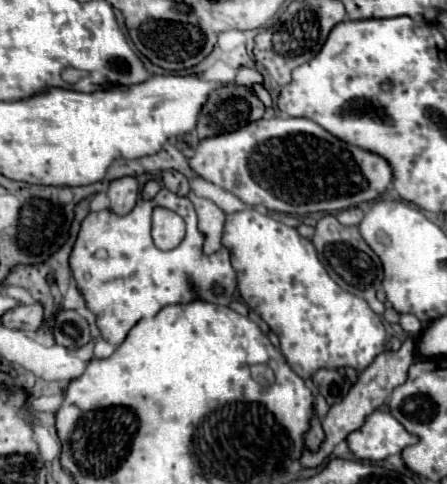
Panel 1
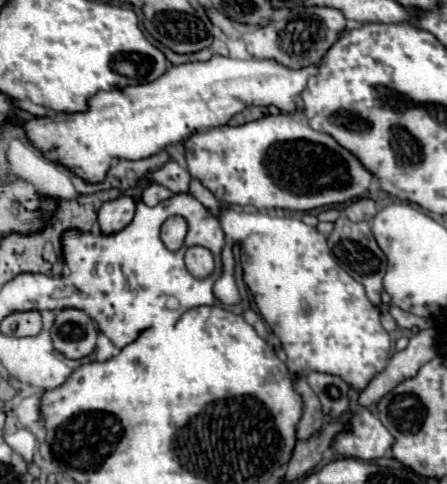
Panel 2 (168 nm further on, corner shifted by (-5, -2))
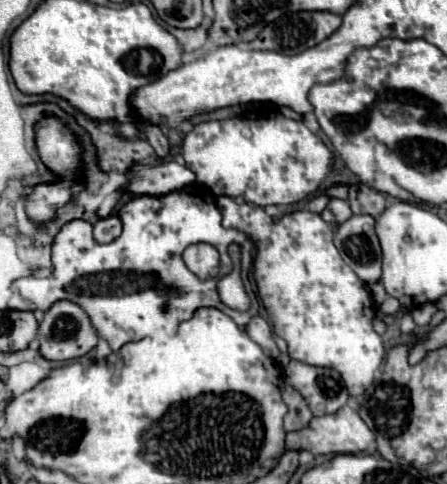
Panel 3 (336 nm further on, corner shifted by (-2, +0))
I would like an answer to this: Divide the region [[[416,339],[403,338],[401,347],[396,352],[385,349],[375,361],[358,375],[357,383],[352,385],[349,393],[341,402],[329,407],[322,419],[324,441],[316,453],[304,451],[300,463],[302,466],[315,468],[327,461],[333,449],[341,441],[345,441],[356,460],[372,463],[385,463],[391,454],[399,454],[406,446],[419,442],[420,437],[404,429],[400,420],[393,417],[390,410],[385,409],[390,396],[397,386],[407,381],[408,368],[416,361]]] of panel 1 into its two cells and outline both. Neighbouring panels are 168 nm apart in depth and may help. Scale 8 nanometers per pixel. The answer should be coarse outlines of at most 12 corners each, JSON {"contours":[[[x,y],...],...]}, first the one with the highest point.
{"contours":[[[416,339],[385,349],[322,419],[324,441],[304,451],[304,468],[323,464],[335,446],[385,408],[407,381]],[[377,409],[346,443],[356,460],[385,463],[420,437]]]}

